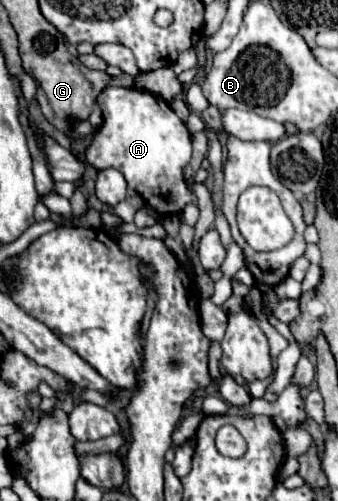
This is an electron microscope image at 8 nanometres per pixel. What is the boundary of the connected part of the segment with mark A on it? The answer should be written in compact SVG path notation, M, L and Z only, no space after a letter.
M108 87L98 95L98 107L102 109L104 123L86 149L90 165L120 171L128 185L160 215L176 215L186 203L196 203L182 175L192 157L190 133L162 97L134 87Z

